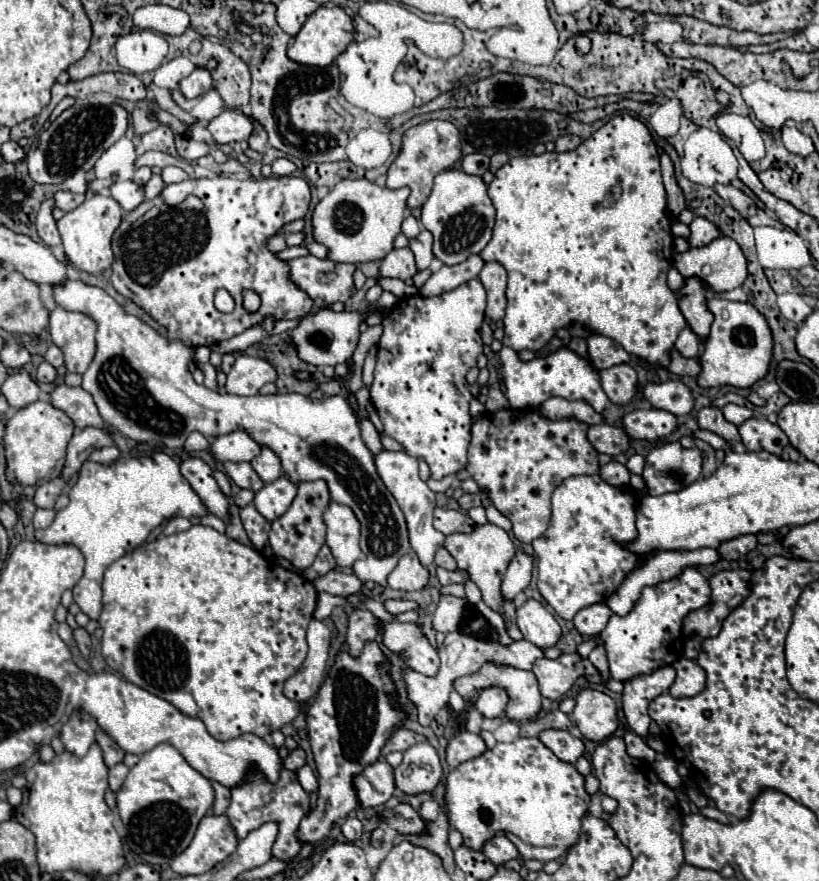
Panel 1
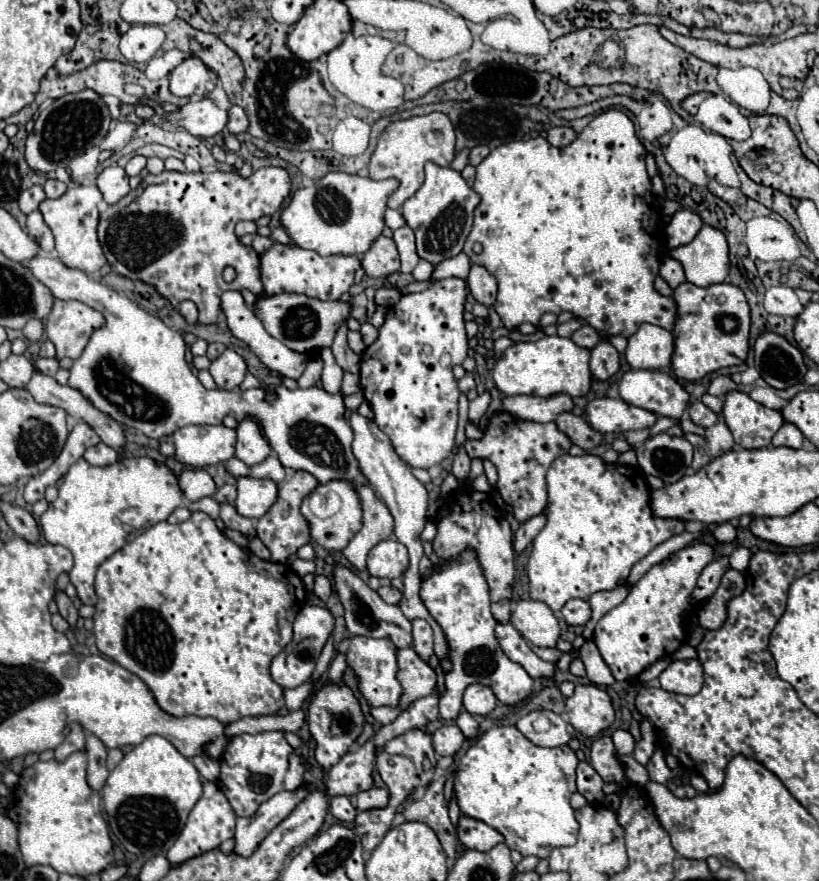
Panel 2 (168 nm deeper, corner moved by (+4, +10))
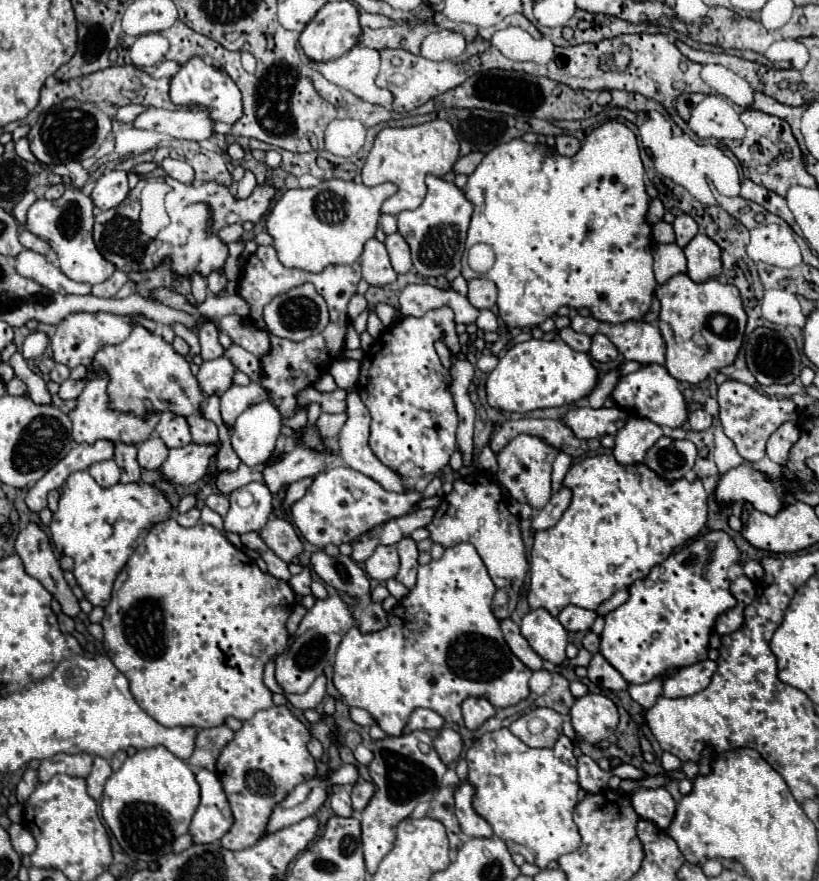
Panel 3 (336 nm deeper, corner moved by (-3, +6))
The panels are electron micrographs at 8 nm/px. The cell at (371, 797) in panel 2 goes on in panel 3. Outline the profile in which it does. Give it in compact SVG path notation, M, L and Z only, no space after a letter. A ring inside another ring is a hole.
M359 780L353 788L351 788L351 800L353 800L353 810L355 812L363 812L365 806L369 804L369 800L375 794L375 786L371 782Z

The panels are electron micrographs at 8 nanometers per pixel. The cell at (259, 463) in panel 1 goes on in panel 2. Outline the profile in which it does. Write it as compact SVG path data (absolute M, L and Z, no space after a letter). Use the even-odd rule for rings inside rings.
M246 416L236 428L234 456L246 464L258 464L258 462L266 460L270 454L272 454L272 448L268 446L268 440L264 438L260 424L256 420L252 420L250 416Z

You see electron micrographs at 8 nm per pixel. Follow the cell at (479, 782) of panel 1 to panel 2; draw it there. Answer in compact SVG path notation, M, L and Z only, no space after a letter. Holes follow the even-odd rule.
M492 726L490 730L480 734L478 742L474 742L458 762L458 774L454 780L458 806L462 814L482 820L488 826L500 830L510 850L518 850L522 856L548 858L550 848L572 846L578 836L578 822L570 806L570 796L576 792L576 766L578 758L570 750L570 746L540 748L526 740L516 730L516 726Z

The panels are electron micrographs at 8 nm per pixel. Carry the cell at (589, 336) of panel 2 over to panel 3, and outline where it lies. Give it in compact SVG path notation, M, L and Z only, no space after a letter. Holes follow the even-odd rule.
M563 328L563 330L559 332L559 336L561 336L563 342L567 342L567 344L569 344L573 350L577 350L577 352L587 352L587 350L591 348L591 336L587 336L587 334L575 332L575 330L571 330L571 328Z

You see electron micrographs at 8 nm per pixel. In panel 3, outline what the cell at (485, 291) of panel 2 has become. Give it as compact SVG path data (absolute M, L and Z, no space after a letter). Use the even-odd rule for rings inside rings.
M489 278L469 280L469 294L467 294L467 298L479 310L491 308L497 302L497 286Z

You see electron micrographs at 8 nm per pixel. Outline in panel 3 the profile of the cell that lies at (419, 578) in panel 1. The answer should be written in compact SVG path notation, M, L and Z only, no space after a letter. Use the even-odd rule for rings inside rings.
M377 546L373 556L365 560L365 570L369 578L375 578L379 582L395 578L399 572L397 546Z

